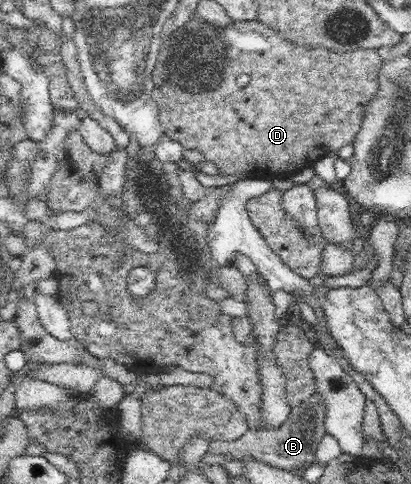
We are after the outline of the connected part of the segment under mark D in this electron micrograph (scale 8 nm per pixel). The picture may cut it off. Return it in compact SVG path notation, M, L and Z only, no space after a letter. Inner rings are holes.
M197 17L190 18L183 26L179 27L170 38L162 42L158 52L158 64L154 68L154 90L153 99L159 111L159 121L164 127L163 138L178 141L184 149L198 149L204 153L204 160L209 160L216 164L220 171L220 176L236 174L240 180L248 178L274 178L291 179L296 173L305 168L313 167L313 164L329 152L339 152L339 149L353 143L356 135L360 132L366 108L370 100L378 94L378 76L382 68L383 50L367 48L356 49L350 52L339 53L328 50L324 47L308 47L302 43L296 43L284 37L280 31L272 29L260 20L240 20L232 22L232 26L224 29L216 29L212 22L200 20ZM240 74L249 74L250 82L241 88L236 85L236 80Z

